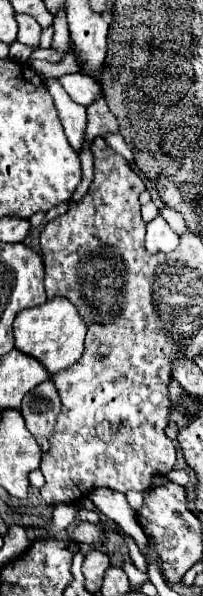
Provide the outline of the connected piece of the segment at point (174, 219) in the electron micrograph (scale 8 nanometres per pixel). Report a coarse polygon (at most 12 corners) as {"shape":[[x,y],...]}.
{"shape":[[163,208],[161,216],[177,234],[187,232],[187,224],[179,212]]}

